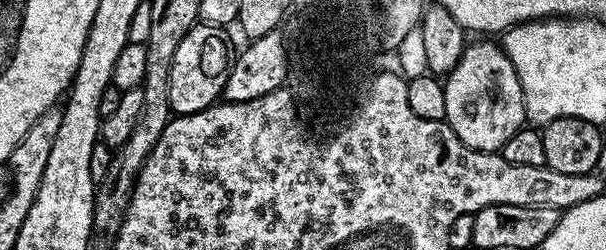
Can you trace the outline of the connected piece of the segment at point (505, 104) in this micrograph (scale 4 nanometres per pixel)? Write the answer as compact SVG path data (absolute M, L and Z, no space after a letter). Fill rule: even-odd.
M471 42L457 65L445 76L444 86L445 122L473 151L501 152L504 141L508 141L512 133L523 130L527 122L518 74L497 42Z

